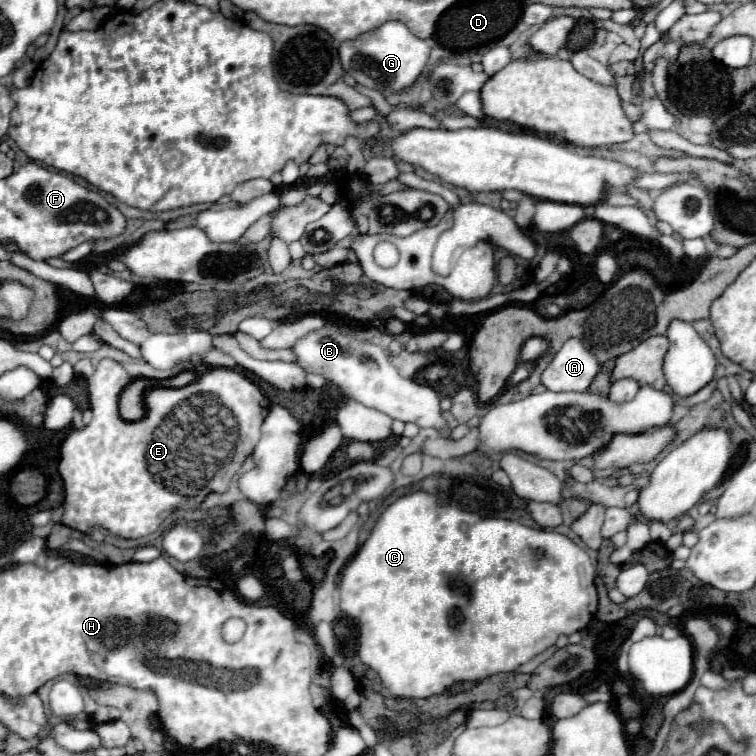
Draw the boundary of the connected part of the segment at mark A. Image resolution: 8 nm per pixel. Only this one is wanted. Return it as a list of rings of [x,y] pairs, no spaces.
[[[570,338],[542,374],[542,384],[554,392],[584,392],[600,372],[602,362],[580,340]]]

